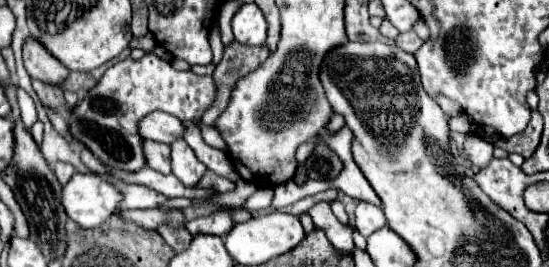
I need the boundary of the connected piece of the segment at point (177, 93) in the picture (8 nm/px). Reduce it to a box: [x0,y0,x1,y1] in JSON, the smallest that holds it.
[66,54,216,170]

